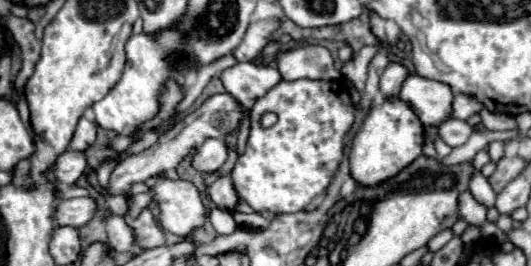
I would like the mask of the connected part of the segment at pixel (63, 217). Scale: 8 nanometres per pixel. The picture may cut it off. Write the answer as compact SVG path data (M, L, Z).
M90 197L58 201L56 223L58 225L72 225L78 229L94 217L94 211L96 211L96 203Z

